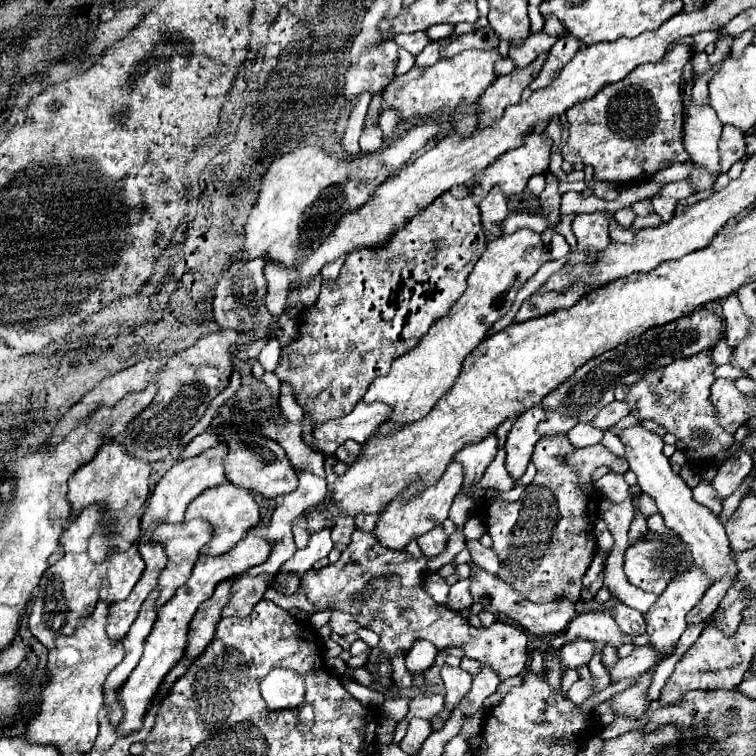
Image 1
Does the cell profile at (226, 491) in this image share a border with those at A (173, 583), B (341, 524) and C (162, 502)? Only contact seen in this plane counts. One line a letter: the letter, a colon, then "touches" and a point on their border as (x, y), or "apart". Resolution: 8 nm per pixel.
A: touches (210, 525)
B: apart
C: touches (198, 495)

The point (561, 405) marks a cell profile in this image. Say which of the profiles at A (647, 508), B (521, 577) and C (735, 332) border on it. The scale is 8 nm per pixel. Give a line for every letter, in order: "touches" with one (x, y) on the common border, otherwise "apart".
A: apart
B: touches (554, 432)
C: touches (724, 327)

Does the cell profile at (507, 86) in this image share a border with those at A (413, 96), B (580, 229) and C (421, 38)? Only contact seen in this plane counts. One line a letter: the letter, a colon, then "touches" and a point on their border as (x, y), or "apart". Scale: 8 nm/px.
A: touches (487, 87)
B: apart
C: apart

